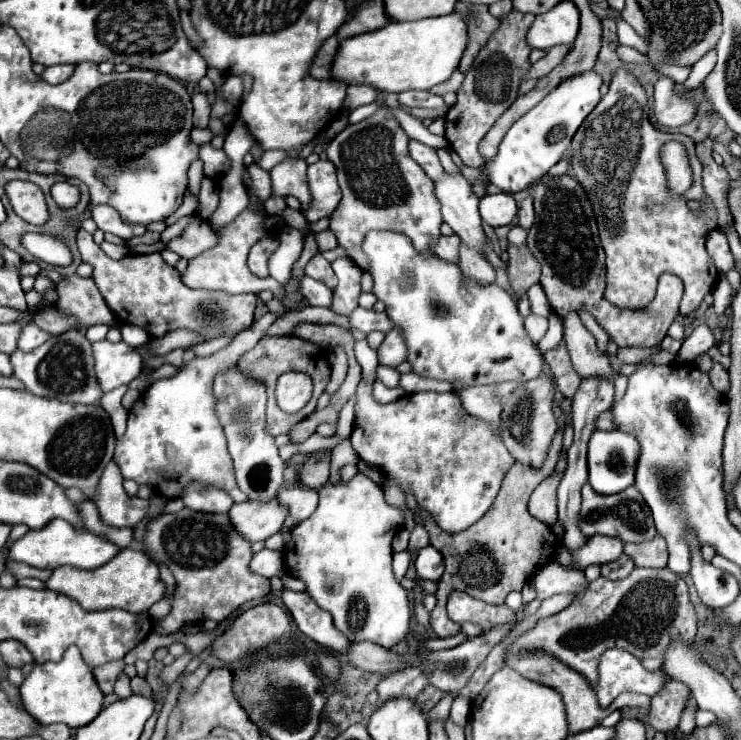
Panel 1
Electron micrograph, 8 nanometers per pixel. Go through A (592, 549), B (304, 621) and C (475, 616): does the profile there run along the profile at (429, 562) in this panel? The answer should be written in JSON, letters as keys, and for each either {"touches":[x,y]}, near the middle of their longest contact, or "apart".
{"A":"apart","B":"apart","C":"apart"}

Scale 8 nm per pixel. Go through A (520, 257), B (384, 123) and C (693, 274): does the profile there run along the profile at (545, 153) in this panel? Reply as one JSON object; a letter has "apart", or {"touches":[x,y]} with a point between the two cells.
{"A":"apart","B":"apart","C":{"touches":[580,126]}}

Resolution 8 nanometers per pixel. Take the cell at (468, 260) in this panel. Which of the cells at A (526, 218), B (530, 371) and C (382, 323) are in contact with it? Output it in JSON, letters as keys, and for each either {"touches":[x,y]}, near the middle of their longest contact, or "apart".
{"A":"apart","B":{"touches":[472,278]},"C":"apart"}

